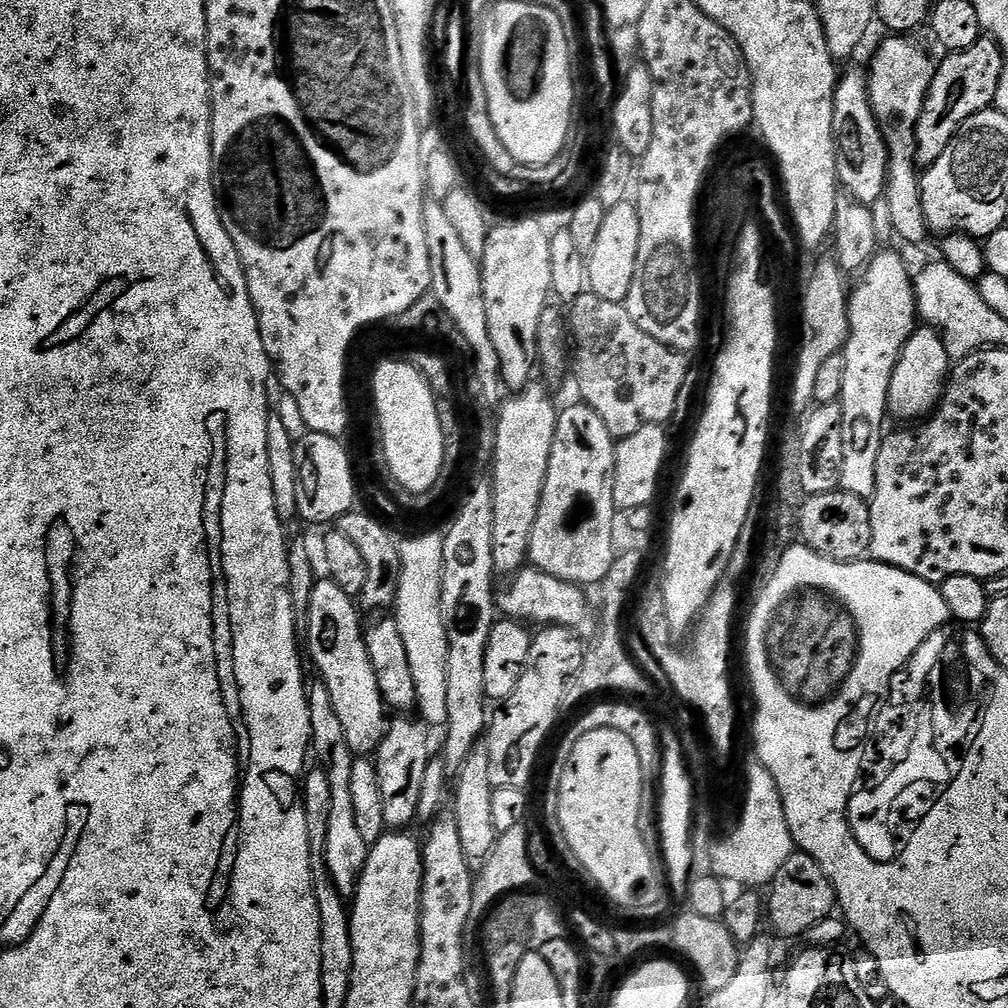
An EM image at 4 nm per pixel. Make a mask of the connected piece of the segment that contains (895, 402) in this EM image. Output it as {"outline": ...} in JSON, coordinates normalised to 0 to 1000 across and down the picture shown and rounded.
{"outline":[[[922,323],[910,324],[893,349],[887,375],[883,375],[882,410],[886,414],[889,412],[891,416],[897,417],[893,419],[909,419],[920,414],[932,401],[941,372],[942,356],[933,330]]]}

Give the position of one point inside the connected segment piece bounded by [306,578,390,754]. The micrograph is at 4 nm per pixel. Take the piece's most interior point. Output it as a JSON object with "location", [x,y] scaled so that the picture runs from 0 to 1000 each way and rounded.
{"location":[333,637]}

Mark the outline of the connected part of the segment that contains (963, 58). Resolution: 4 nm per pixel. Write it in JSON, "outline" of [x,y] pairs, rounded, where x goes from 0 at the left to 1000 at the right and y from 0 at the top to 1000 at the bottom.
{"outline":[[[974,38],[953,52],[941,52],[937,61],[929,63],[929,72],[917,102],[917,108],[909,126],[909,158],[914,168],[921,167],[942,145],[948,131],[966,113],[985,106],[990,93],[990,81],[994,77],[998,57],[983,38]]]}

